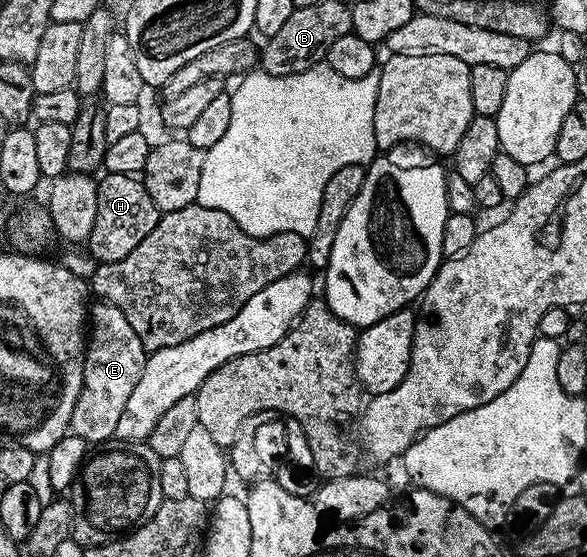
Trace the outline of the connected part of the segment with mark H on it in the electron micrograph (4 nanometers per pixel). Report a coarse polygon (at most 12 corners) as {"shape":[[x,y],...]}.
{"shape":[[104,173],[87,238],[96,263],[120,262],[161,211],[134,174]]}

